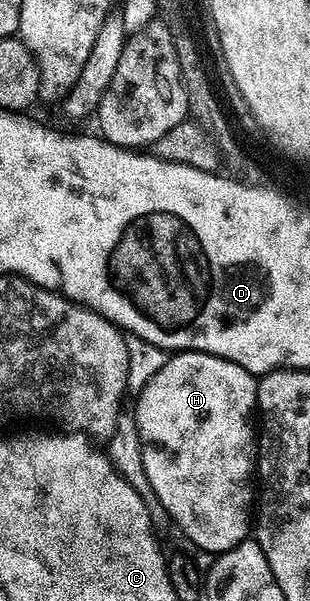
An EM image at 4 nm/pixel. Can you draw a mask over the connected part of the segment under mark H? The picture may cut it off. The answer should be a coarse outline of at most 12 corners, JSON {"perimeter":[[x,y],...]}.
{"perimeter":[[176,351],[134,408],[154,494],[211,555],[254,521],[257,378]]}

